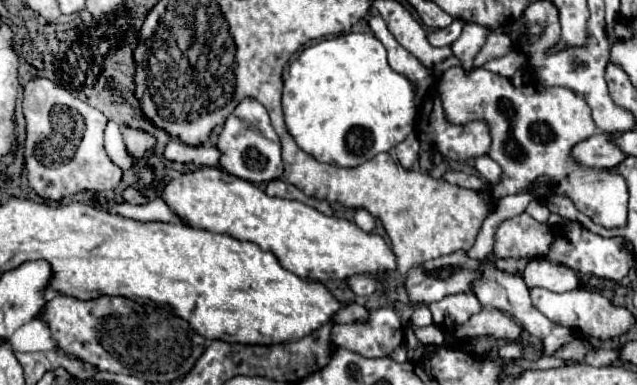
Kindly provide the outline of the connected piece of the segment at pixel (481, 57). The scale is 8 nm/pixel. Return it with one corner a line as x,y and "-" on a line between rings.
489,33
487,42
474,59
474,67
481,67
485,61
507,55
512,47
513,44
508,33

